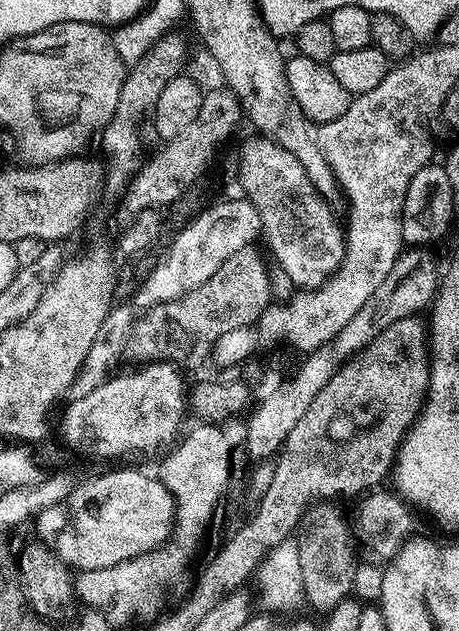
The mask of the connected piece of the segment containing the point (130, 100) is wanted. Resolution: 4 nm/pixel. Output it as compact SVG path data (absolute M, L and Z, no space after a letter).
M170 30L157 40L149 50L126 73L124 86L120 90L120 102L116 102L114 116L100 133L100 140L110 144L110 152L118 160L130 160L138 152L138 132L134 127L153 117L156 102L164 91L164 86L172 78L183 75L186 64L186 40L176 30Z

